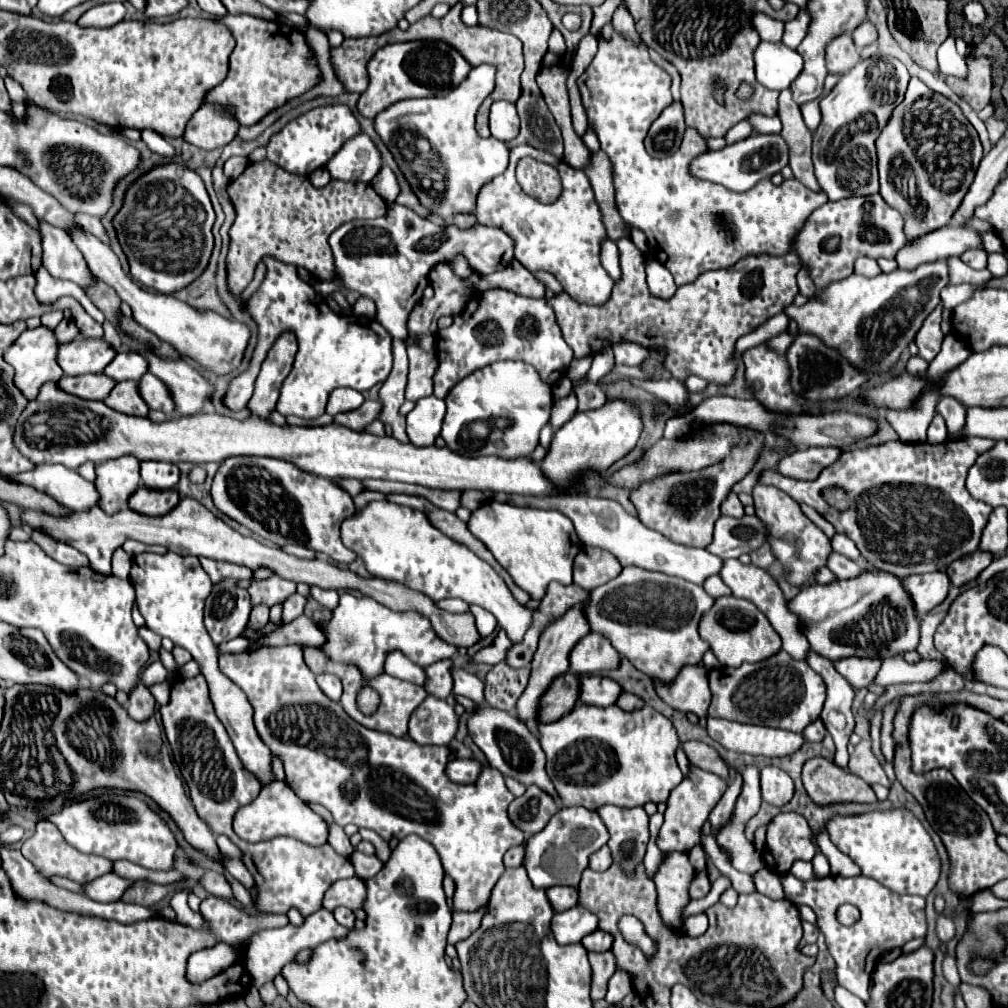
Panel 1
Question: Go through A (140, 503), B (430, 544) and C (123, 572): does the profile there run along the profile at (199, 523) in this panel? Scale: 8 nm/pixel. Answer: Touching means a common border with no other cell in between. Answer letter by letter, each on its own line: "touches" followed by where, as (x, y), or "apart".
A: touches (150, 515)
B: touches (404, 585)
C: touches (111, 559)

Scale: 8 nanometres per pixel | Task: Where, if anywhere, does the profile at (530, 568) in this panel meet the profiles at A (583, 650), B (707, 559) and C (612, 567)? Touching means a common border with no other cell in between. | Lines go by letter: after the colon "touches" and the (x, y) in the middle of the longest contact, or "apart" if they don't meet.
A: apart
B: touches (544, 509)
C: touches (573, 562)

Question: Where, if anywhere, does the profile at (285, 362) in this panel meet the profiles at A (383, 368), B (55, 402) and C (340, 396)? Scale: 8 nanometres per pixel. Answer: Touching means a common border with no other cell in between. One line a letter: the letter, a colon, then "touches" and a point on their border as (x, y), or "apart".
A: touches (288, 373)
B: touches (260, 416)
C: apart

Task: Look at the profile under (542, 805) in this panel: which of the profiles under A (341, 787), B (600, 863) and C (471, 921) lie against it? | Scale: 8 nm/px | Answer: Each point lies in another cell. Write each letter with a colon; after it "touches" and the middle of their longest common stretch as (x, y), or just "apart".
A: touches (512, 822)
B: apart
C: apart

